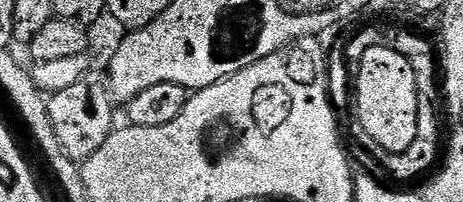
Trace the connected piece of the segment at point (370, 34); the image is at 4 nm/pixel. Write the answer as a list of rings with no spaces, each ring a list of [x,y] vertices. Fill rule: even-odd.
[[[371,27],[363,30],[359,35],[355,36],[347,47],[345,57],[350,67],[350,72],[358,72],[360,61],[369,47],[377,47],[388,45],[391,50],[397,51],[408,59],[410,66],[414,71],[414,82],[417,83],[418,93],[418,115],[417,115],[417,137],[413,139],[413,144],[403,153],[387,153],[375,139],[370,138],[369,134],[360,132],[358,134],[364,149],[377,160],[381,161],[387,170],[393,171],[395,178],[401,181],[409,181],[421,176],[427,172],[435,163],[438,155],[440,158],[441,148],[441,127],[439,125],[439,113],[437,111],[437,101],[441,99],[441,81],[437,79],[437,71],[439,72],[439,61],[437,51],[423,37],[411,33],[409,31],[397,31],[388,38],[377,27]]]

